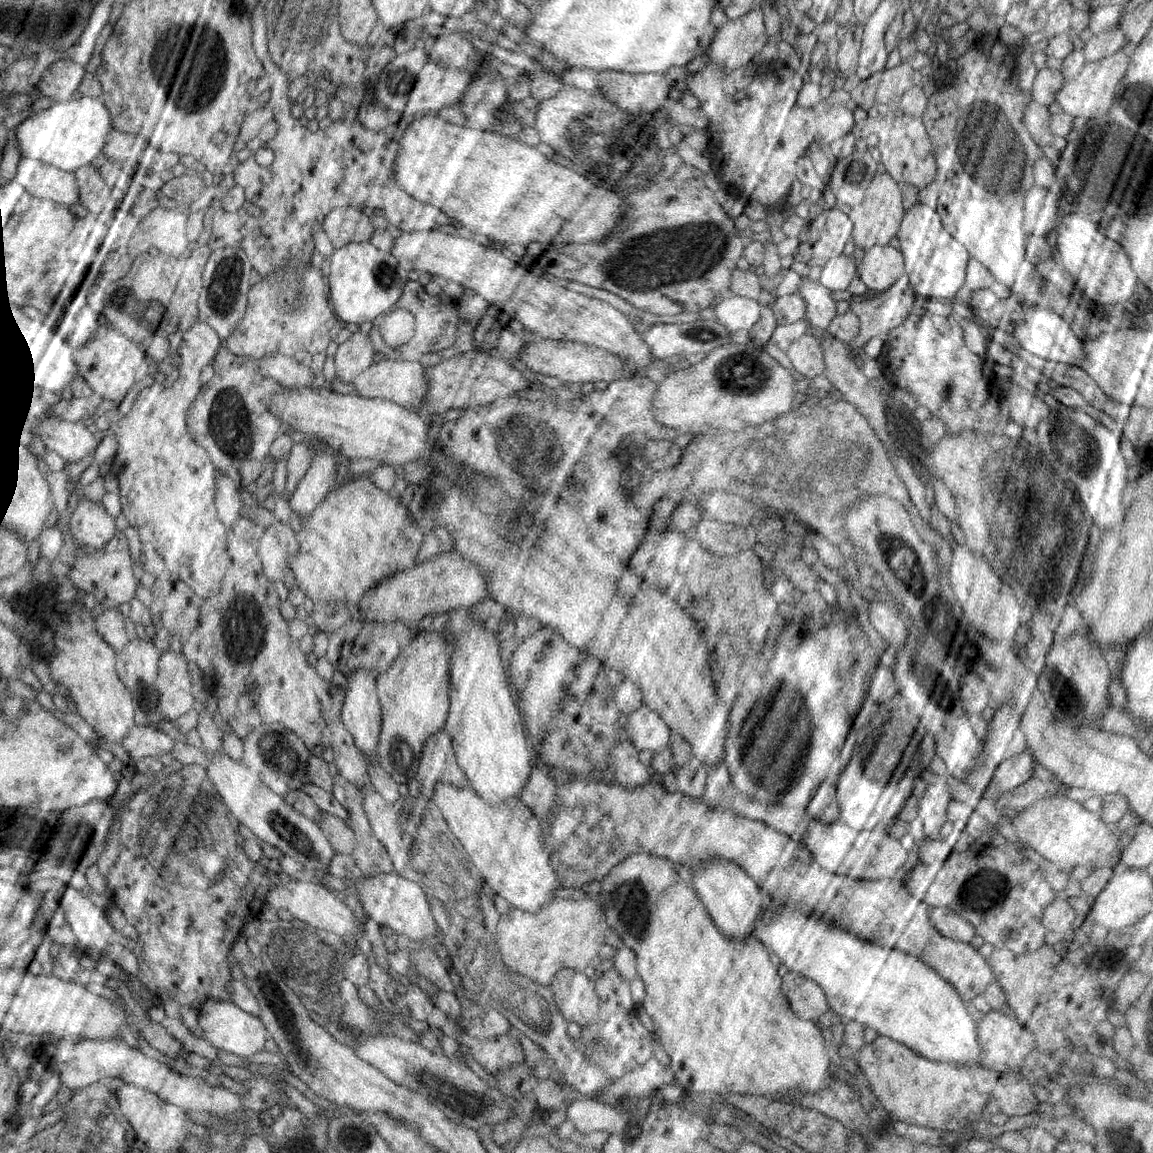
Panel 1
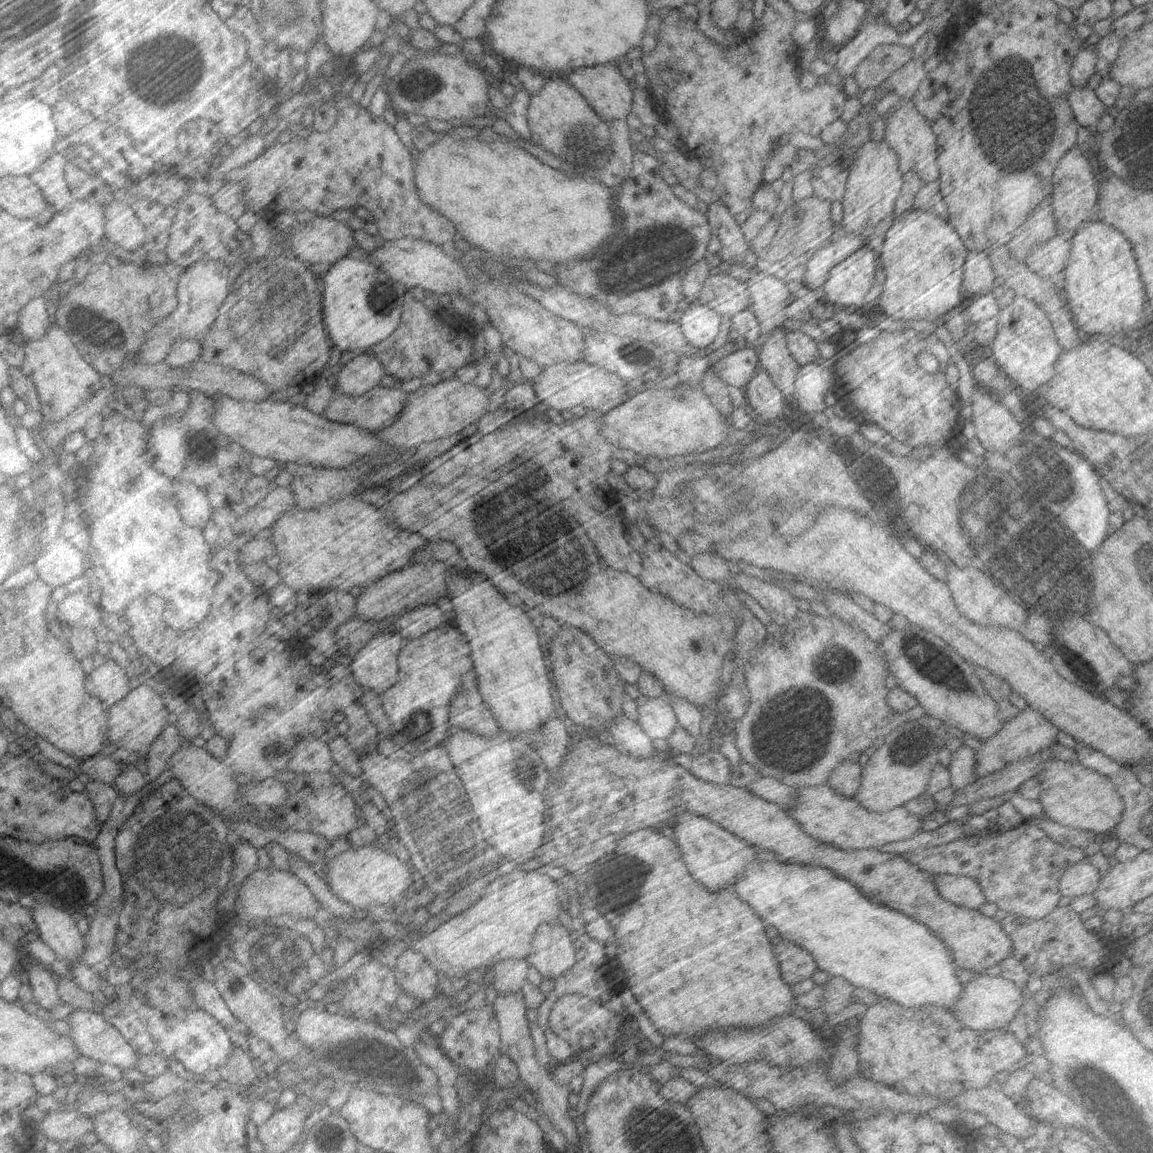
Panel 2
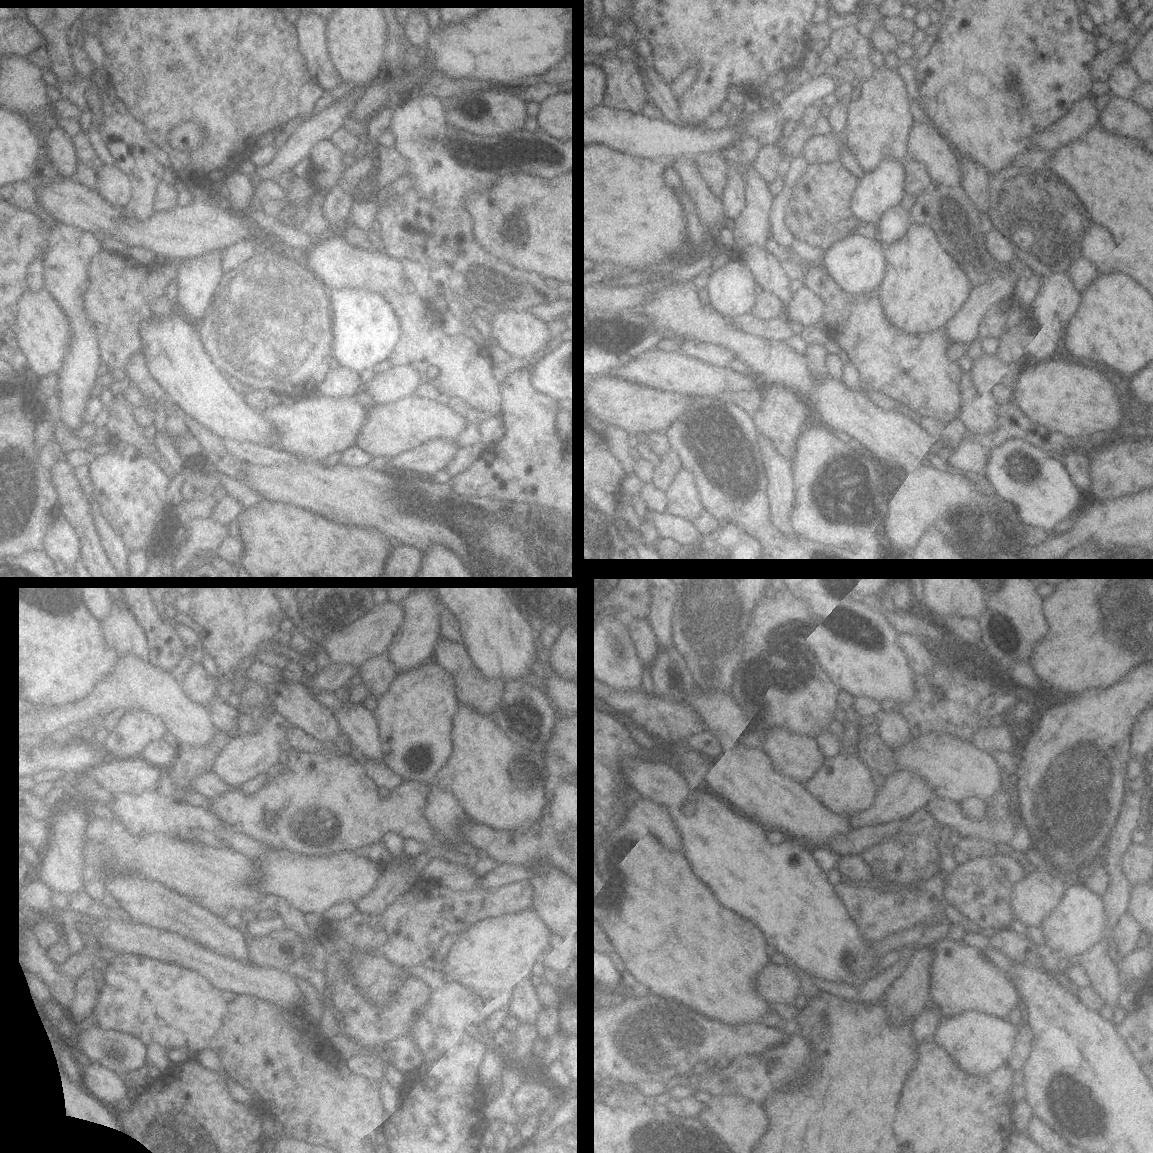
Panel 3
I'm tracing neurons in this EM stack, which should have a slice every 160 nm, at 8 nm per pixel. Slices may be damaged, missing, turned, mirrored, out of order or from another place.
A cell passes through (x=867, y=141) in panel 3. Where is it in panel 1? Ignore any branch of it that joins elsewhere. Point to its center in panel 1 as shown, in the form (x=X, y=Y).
(x=875, y=219)

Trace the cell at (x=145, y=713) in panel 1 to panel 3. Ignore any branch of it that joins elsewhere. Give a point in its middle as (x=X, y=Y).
(x=119, y=629)

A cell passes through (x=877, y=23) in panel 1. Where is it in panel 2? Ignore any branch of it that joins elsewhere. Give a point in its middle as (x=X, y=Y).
(x=872, y=32)

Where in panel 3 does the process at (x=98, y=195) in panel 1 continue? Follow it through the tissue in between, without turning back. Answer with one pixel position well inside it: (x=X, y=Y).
(x=59, y=147)

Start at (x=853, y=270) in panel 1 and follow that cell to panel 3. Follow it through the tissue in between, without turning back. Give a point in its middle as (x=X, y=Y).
(x=880, y=188)

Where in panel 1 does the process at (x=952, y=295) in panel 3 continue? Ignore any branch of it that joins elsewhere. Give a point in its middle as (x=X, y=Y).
(x=936, y=262)

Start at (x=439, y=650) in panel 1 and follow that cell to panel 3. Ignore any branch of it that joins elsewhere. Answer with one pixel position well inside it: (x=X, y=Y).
(x=413, y=719)

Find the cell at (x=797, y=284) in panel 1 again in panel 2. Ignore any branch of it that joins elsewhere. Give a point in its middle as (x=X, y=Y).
(x=725, y=295)

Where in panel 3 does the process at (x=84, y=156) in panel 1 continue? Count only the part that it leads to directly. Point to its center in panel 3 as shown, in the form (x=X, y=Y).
(x=2, y=148)

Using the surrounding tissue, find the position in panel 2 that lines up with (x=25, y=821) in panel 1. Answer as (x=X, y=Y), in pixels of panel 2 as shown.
(x=14, y=853)

